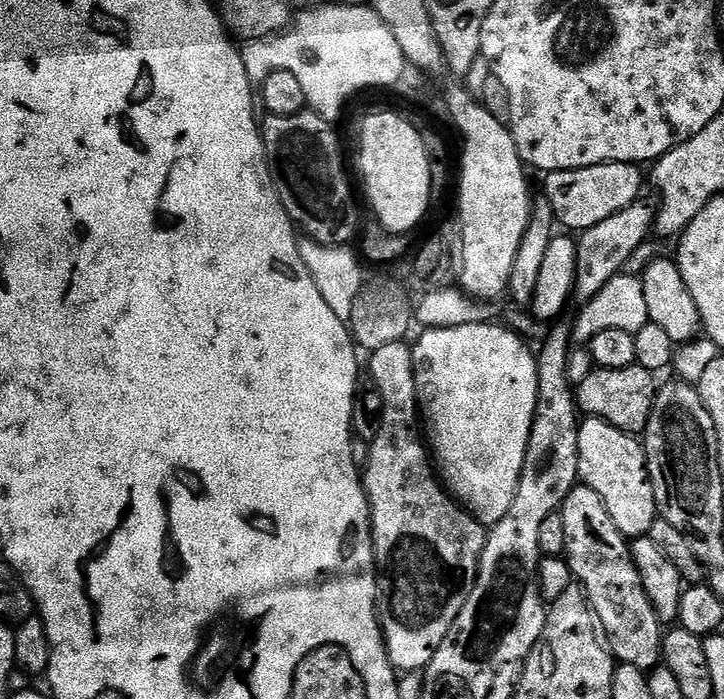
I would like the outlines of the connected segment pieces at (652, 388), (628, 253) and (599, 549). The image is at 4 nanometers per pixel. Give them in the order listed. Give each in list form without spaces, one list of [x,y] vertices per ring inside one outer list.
[[[637,363],[628,368],[596,368],[585,381],[575,385],[574,391],[577,409],[585,417],[593,416],[623,432],[640,434],[650,422],[658,380]]]
[[[644,202],[632,204],[626,210],[606,218],[606,222],[598,222],[598,226],[590,226],[587,230],[579,233],[576,240],[578,258],[576,259],[576,290],[575,299],[580,302],[593,300],[616,276],[625,271],[624,268],[632,260],[632,255],[644,244],[644,239],[654,232],[654,212],[648,209]]]
[[[577,483],[575,488],[564,499],[560,507],[562,522],[566,522],[566,559],[572,571],[575,583],[584,589],[588,596],[588,605],[596,616],[597,625],[609,652],[621,664],[638,666],[645,674],[657,667],[662,660],[662,625],[658,614],[654,614],[654,606],[642,586],[642,578],[636,569],[636,559],[632,556],[629,541],[614,526],[614,518],[610,518],[610,510],[606,510],[606,502],[594,490]]]

